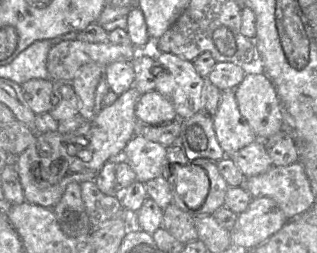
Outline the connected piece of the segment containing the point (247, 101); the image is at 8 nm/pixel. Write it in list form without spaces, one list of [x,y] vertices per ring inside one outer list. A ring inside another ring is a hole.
[[[245,75],[234,93],[240,113],[259,140],[266,140],[285,128],[284,110],[268,76]]]

